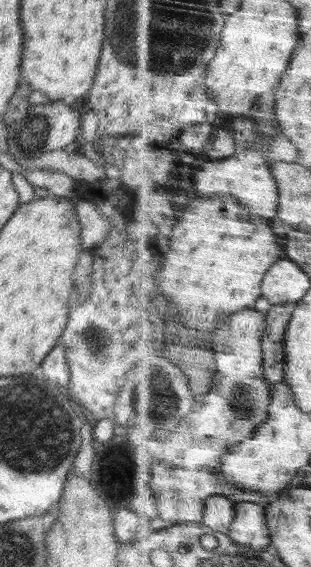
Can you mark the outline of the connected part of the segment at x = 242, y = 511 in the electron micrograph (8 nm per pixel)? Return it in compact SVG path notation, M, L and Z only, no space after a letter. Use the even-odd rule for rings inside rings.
M241 502L237 506L235 523L228 533L236 544L256 550L269 550L272 535L264 503Z

